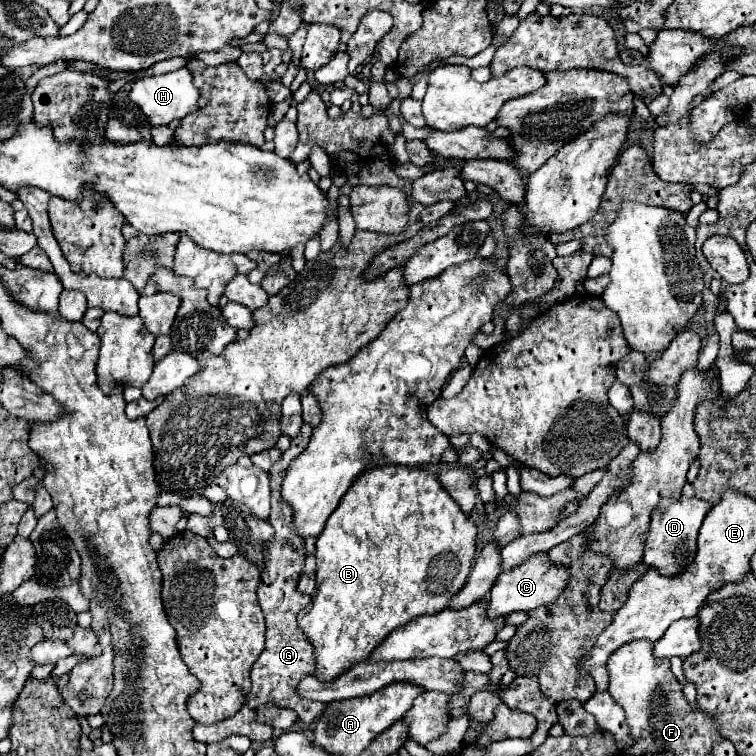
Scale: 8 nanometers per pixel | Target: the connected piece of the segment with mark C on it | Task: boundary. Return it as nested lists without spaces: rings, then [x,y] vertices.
[[[544,554],[530,556],[524,564],[500,574],[500,580],[492,588],[488,618],[508,616],[508,614],[518,612],[518,610],[530,612],[530,610],[536,610],[540,606],[548,606],[556,600],[556,596],[560,596],[564,592],[566,584],[568,584],[568,568],[566,566],[550,562],[548,556],[544,556]]]

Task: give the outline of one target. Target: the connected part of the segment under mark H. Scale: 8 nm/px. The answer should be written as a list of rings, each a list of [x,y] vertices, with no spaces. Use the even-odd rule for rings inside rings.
[[[180,68],[174,72],[166,72],[160,76],[144,76],[132,82],[130,88],[130,100],[134,104],[140,106],[140,110],[148,116],[152,126],[160,126],[160,124],[170,124],[172,120],[182,120],[184,116],[188,116],[190,112],[194,112],[198,108],[198,90],[192,84],[192,74],[188,68]]]

